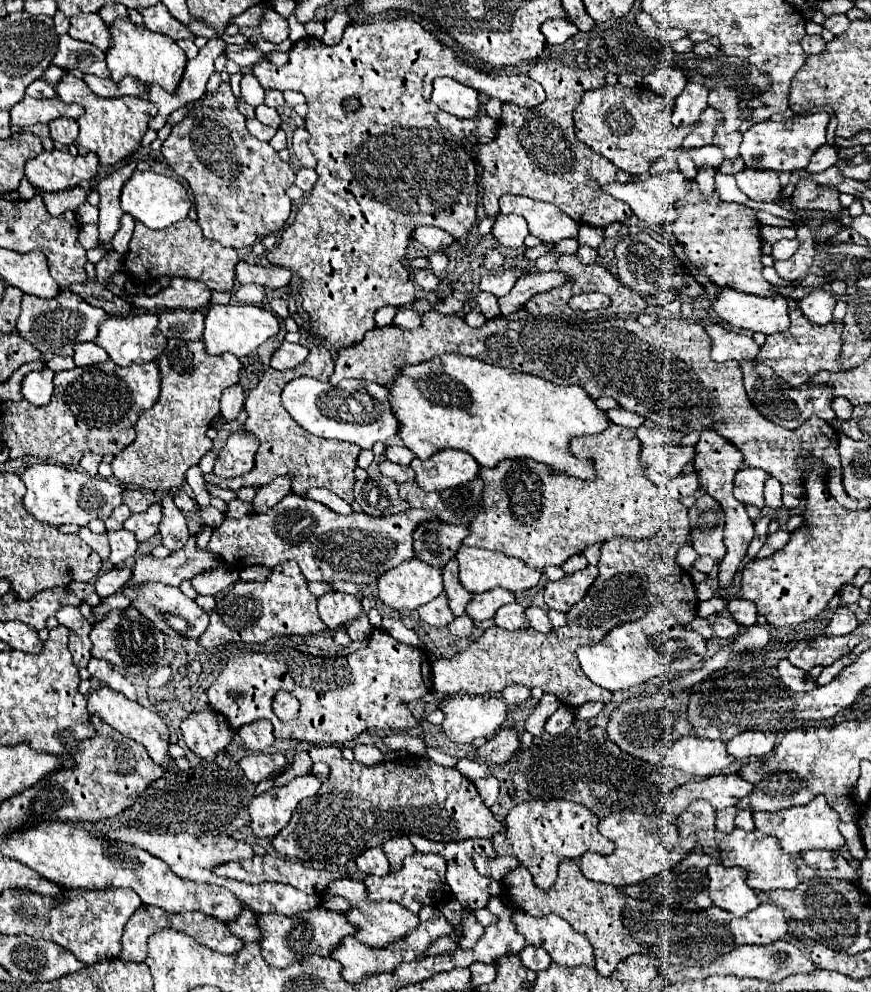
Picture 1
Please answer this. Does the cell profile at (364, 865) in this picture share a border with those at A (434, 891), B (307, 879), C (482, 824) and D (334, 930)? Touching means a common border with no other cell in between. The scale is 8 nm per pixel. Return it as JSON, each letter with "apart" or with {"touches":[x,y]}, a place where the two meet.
{"A":{"touches":[378,875]},"B":"apart","C":{"touches":[364,851]},"D":"apart"}

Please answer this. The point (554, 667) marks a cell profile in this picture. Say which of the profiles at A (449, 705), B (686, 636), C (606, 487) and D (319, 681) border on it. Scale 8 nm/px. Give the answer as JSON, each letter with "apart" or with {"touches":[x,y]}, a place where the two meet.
{"A":{"touches":[474,695]},"B":{"touches":[599,640]},"C":{"touches":[627,536]},"D":{"touches":[430,675]}}

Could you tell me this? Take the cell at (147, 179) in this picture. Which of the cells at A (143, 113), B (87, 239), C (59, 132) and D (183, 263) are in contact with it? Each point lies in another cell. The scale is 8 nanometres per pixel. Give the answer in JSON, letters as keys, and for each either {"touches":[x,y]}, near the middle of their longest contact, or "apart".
{"A":"apart","B":"apart","C":"apart","D":{"touches":[160,229]}}

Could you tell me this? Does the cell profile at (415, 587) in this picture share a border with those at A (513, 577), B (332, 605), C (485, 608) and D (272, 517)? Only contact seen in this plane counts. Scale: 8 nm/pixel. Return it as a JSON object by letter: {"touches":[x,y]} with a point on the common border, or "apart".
{"A":"apart","B":"apart","C":"apart","D":{"touches":[394,567]}}

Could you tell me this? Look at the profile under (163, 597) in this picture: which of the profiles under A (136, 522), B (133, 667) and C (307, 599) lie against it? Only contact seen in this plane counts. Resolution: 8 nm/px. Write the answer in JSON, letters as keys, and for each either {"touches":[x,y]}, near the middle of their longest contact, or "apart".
{"A":"apart","B":{"touches":[148,618]},"C":{"touches":[207,626]}}

